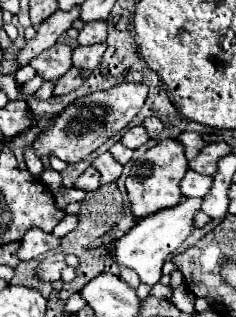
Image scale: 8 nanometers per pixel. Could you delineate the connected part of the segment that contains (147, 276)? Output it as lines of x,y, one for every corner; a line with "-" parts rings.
182,198
180,204
172,208
164,208
160,212
154,212
152,216
146,216
144,220
138,220
136,226
124,234
120,240
114,242
114,256
122,266
128,266
138,272
140,282
152,286
160,280
162,276
162,264
172,254
178,250
178,246
188,238
188,234
194,230
194,218
200,212
202,198

